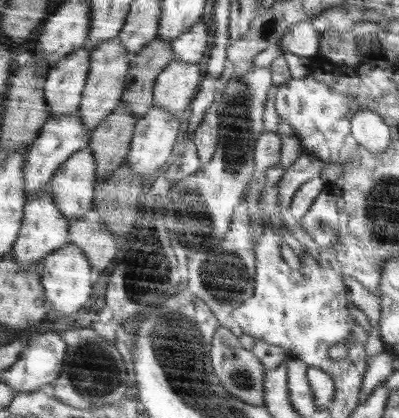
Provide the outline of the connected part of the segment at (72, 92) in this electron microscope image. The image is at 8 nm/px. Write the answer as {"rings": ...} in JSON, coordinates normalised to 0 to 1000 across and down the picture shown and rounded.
{"rings":[[[208,110],[125,163],[110,230],[125,280],[195,266],[228,170],[228,124]]]}

